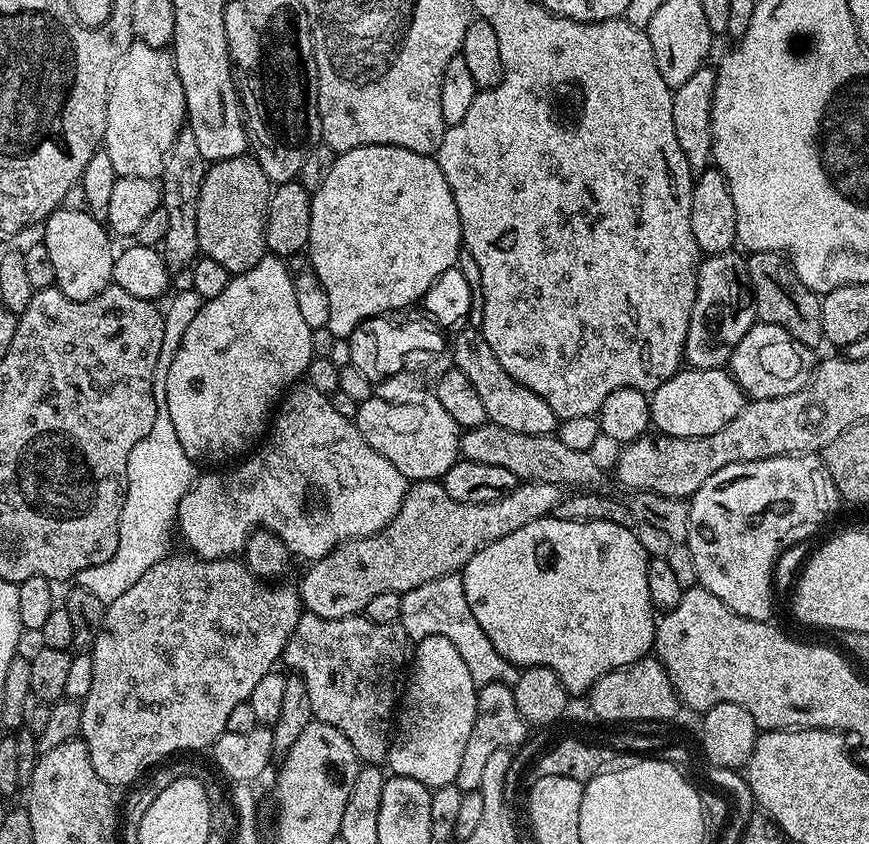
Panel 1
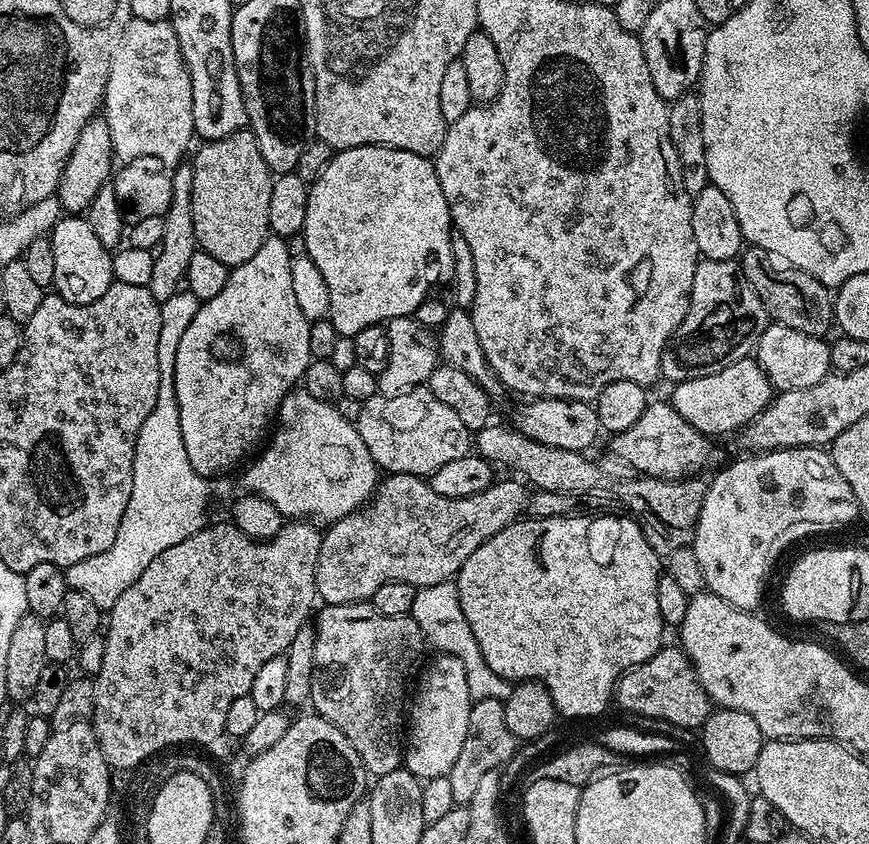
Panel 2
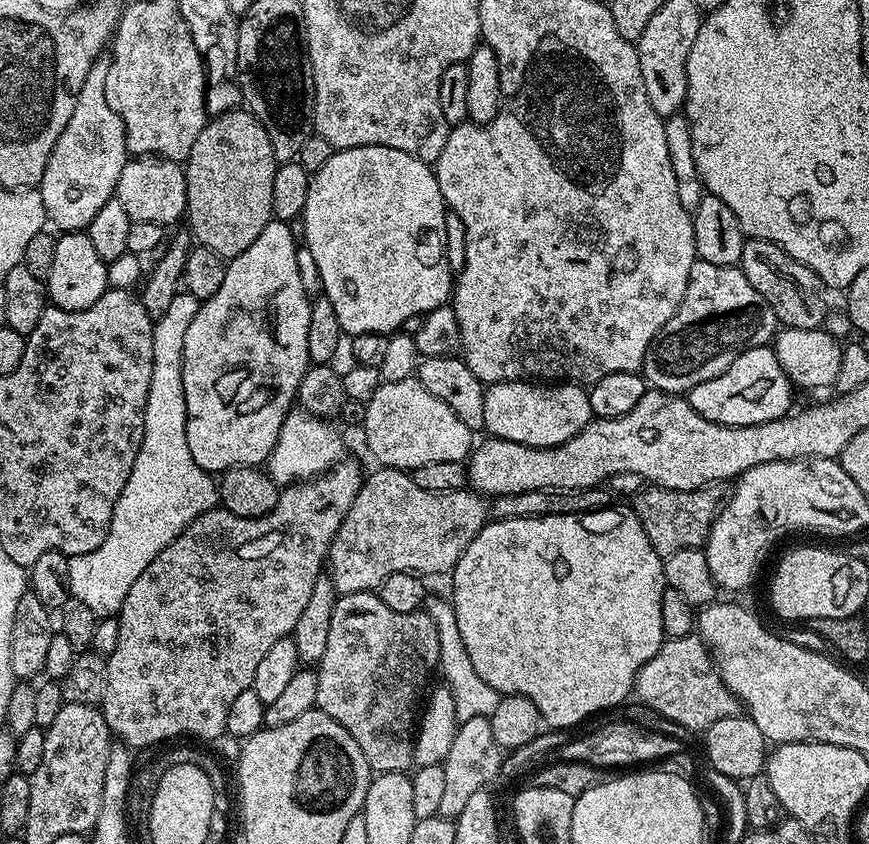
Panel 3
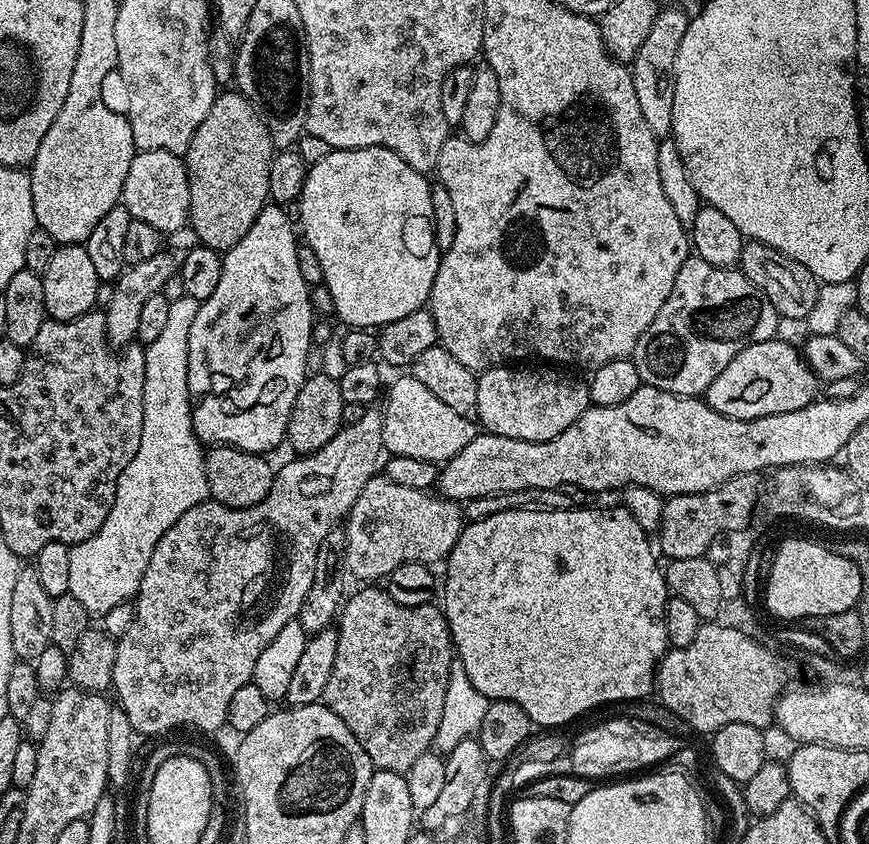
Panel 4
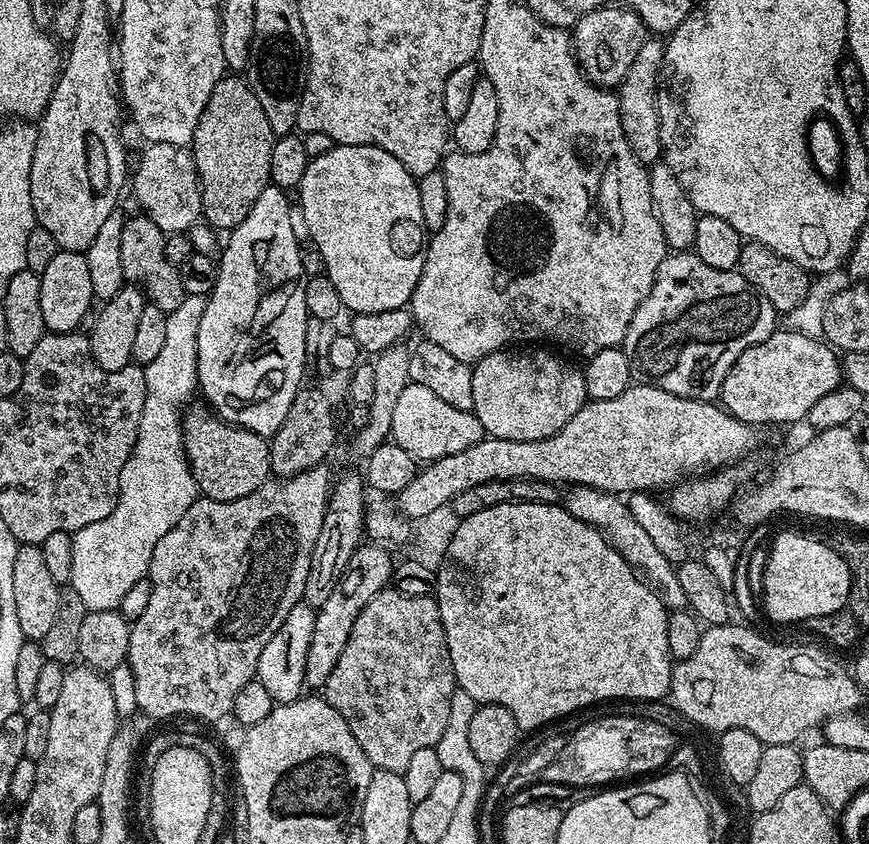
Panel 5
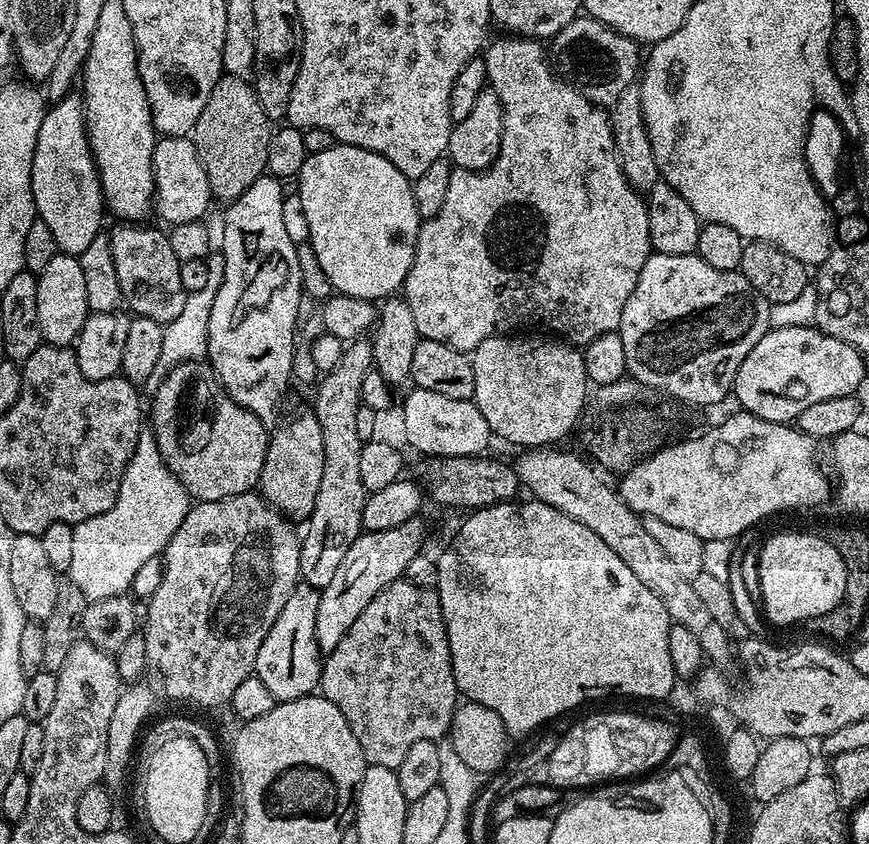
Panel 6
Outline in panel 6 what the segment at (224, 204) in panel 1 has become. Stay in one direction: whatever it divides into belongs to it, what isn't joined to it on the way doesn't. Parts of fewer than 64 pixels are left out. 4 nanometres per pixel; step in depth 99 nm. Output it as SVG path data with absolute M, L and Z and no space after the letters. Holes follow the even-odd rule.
M228 73L220 76L192 131L198 158L202 158L210 190L217 201L237 200L246 186L250 186L250 182L265 175L266 150L269 149L271 133L271 121L262 110L262 104L251 83L245 77Z

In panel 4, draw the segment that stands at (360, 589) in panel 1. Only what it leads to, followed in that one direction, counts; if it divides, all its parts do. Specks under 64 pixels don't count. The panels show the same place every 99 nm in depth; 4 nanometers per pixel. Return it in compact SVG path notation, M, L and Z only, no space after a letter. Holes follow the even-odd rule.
M383 474L374 475L370 482L366 482L366 486L362 486L362 494L358 494L358 502L354 502L354 506L348 511L343 525L343 567L348 567L358 579L364 580L360 582L380 582L406 562L435 565L435 560L443 561L451 554L454 542L458 542L465 523L466 517L457 501L447 500L445 496L431 491L423 492L410 490L410 486L398 486L398 482Z

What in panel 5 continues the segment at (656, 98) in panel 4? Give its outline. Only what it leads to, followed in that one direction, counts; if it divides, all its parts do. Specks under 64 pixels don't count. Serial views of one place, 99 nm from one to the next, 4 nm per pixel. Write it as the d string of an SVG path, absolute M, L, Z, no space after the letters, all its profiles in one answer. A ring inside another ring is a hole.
M660 38L645 40L642 50L638 50L634 57L630 70L626 70L626 78L618 86L622 128L634 154L646 166L657 163L662 156L656 88L660 85L660 71L664 65L664 46L665 41Z

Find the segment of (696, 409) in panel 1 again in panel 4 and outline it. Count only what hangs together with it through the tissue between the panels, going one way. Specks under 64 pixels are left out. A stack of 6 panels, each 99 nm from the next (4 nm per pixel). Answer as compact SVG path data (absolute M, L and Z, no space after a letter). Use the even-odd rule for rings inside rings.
M773 338L766 342L754 342L746 346L710 382L706 393L706 402L718 414L726 414L739 420L753 420L759 416L782 414L790 410L805 408L817 399L818 381L811 364L804 359L801 349L787 344L781 338Z

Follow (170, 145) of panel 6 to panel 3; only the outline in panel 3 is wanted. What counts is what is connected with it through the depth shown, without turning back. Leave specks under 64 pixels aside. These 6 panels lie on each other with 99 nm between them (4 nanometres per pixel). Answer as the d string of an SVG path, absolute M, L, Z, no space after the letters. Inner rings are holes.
M162 156L129 159L128 164L122 170L122 178L118 178L114 199L122 202L126 214L132 221L171 226L179 216L181 219L188 211L183 167L177 161L165 160Z

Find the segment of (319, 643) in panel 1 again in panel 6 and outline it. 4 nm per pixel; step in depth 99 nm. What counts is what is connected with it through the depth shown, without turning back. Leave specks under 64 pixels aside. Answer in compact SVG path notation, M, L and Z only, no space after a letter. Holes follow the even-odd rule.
M403 578L383 588L374 602L354 618L346 638L323 657L318 692L342 710L342 718L350 722L350 730L358 738L368 764L398 769L414 742L443 741L452 725L458 693L440 595L435 588L414 586L414 582Z

